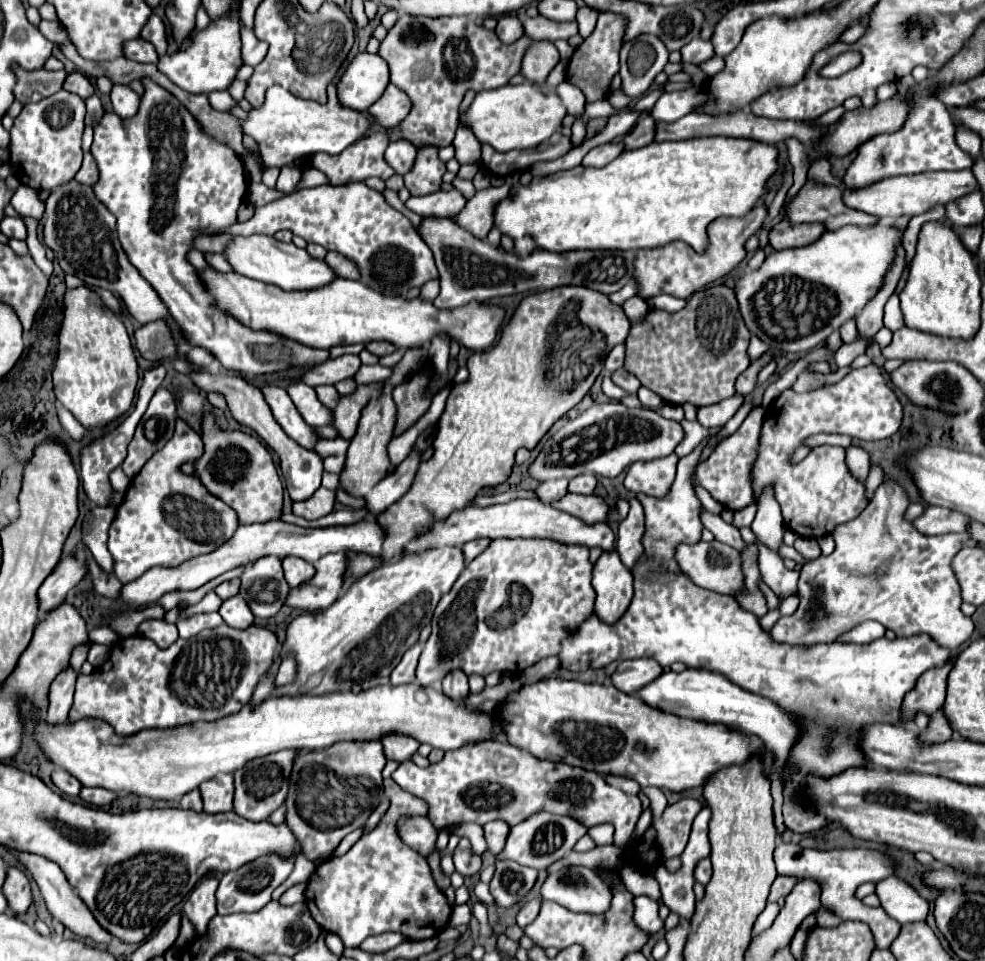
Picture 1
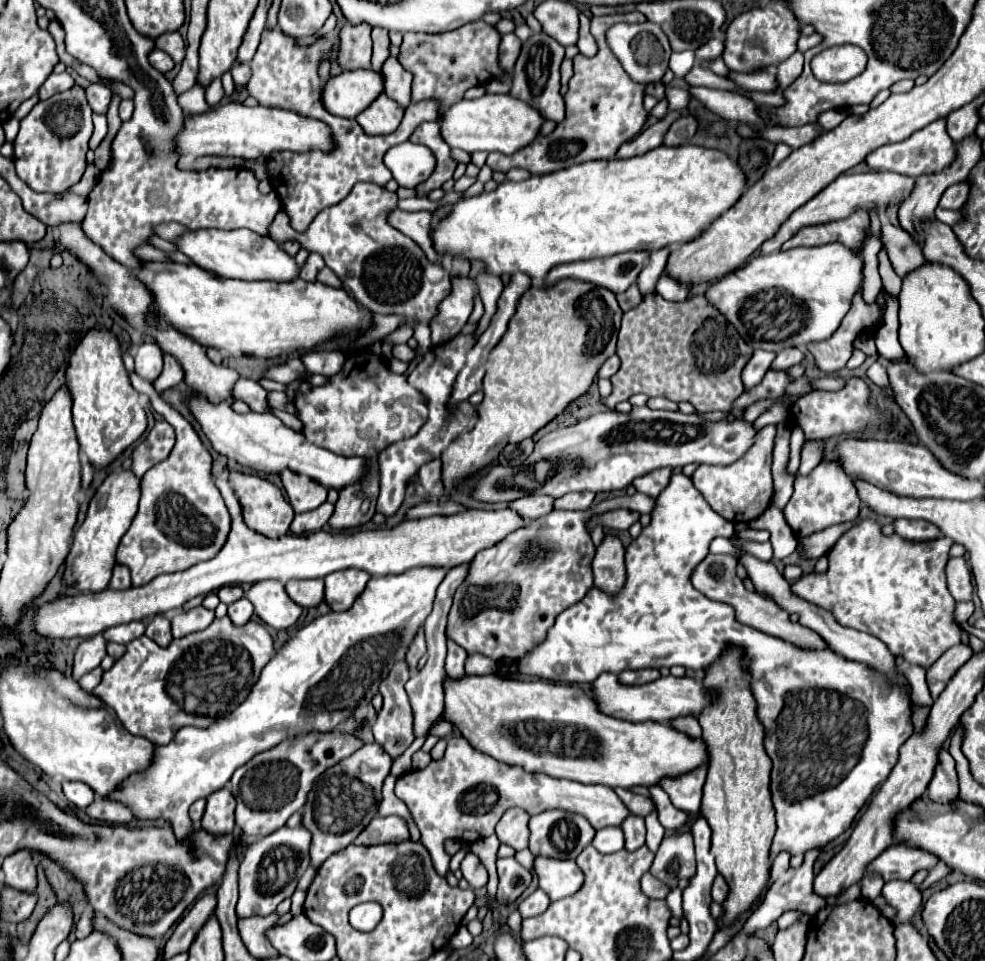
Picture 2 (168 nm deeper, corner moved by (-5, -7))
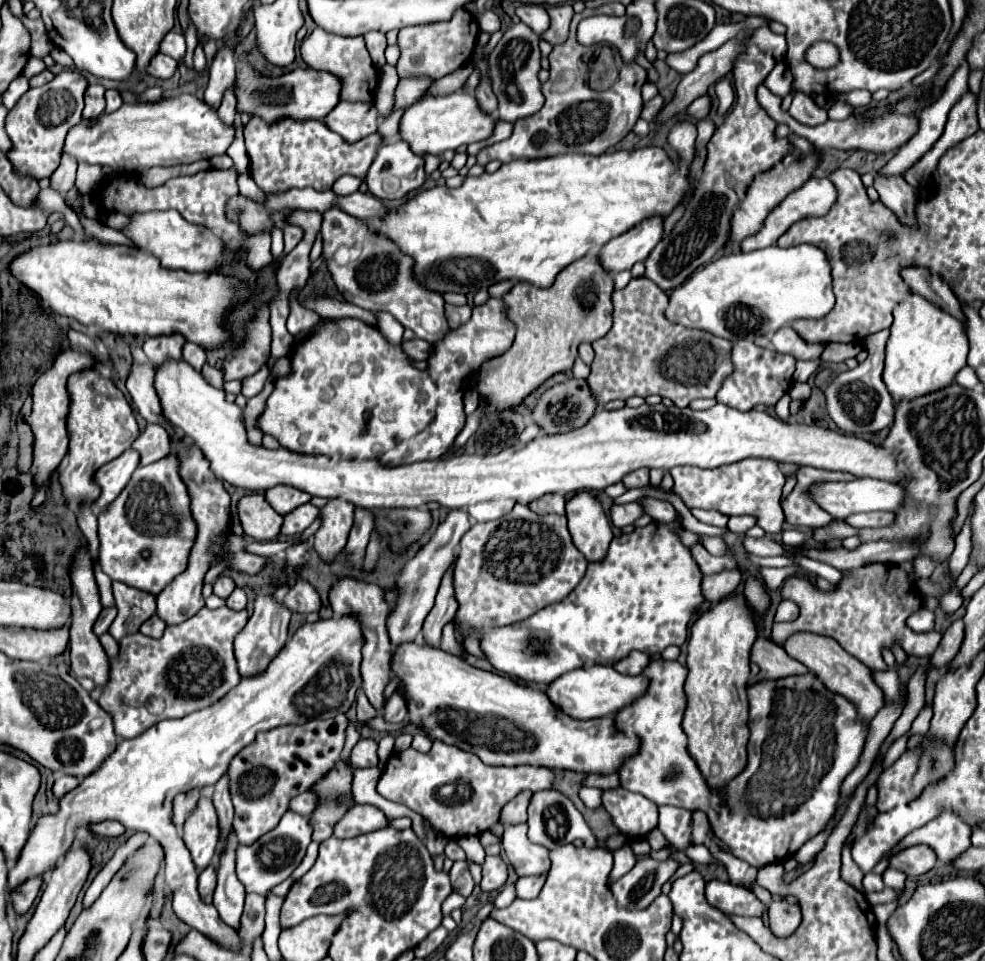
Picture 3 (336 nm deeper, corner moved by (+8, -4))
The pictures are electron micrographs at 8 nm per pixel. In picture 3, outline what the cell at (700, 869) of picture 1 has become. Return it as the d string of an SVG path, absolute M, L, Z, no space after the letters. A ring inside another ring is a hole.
M713 879L705 885L705 897L719 911L733 913L733 915L759 917L765 909L751 891L719 879Z

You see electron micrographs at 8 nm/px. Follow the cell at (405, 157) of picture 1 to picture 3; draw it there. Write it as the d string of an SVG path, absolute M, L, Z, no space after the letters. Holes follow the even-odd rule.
M391 141L377 151L365 181L375 197L383 201L401 199L423 185L423 157L413 155L409 143Z

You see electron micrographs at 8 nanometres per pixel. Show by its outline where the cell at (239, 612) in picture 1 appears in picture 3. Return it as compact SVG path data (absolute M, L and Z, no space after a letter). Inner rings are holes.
M237 587L237 589L227 597L227 607L235 609L235 611L241 611L241 609L245 609L245 605L247 605L247 595L245 595L243 589Z

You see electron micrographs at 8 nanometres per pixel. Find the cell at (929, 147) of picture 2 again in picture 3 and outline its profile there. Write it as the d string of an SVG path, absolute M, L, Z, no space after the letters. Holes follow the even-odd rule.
M851 115L845 121L827 121L827 123L817 125L817 127L807 127L807 125L801 125L797 121L791 123L789 119L785 119L785 125L793 133L805 137L815 147L845 149L845 151L857 149L857 151L867 151L867 153L889 153L889 151L901 149L915 135L919 121L915 117L907 117L907 115L883 115L883 117L873 119L873 121L861 121L855 115Z

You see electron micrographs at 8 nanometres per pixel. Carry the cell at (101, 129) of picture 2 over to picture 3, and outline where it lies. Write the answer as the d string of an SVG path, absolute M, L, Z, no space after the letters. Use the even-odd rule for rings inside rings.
M63 155L61 165L57 169L55 175L51 175L51 187L59 193L67 193L73 185L75 185L75 171L77 171L77 163L71 155Z

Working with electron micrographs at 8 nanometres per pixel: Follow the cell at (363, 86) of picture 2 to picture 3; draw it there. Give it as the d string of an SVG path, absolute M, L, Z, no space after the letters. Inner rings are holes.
M237 63L237 111L259 115L265 121L293 117L293 119L323 119L341 101L341 79L327 71L295 69L275 79L259 77L247 63Z

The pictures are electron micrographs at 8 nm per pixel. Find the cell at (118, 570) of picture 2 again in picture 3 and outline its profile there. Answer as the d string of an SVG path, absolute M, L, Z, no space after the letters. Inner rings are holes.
M113 581L113 597L117 605L117 619L111 623L109 633L121 641L129 633L137 633L139 625L147 621L155 611L155 597L145 591L135 591L125 583Z

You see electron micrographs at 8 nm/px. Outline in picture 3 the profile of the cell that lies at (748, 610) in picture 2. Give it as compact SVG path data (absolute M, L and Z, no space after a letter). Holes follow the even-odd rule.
M799 631L783 641L783 649L787 651L789 657L801 661L809 671L817 673L825 681L825 687L851 699L857 705L863 721L871 721L873 715L877 715L877 711L883 707L881 689L873 683L869 667L865 667L859 659L849 655L835 639L825 637L825 635L817 635L817 633L809 633L809 631Z

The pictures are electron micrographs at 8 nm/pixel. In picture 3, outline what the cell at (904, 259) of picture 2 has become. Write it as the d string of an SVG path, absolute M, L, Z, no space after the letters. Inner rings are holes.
M903 267L903 271L899 271L899 275L911 287L913 293L923 295L925 299L933 301L943 311L951 313L953 317L957 317L959 321L965 323L961 305L957 301L957 297L953 295L951 287L947 283L941 283L941 279L937 279L937 275L931 275L931 271L927 267Z

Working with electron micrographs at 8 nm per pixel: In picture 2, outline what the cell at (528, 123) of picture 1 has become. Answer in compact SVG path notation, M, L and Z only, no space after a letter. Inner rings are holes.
M484 94L474 100L462 98L444 110L440 116L440 136L450 148L460 148L468 154L478 150L514 154L514 150L520 150L538 136L542 122L544 118L538 112L508 94Z

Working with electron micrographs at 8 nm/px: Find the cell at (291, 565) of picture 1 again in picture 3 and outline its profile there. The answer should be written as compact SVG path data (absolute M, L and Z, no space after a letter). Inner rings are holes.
M297 579L297 583L289 587L287 595L283 597L283 603L287 609L295 613L313 613L313 611L319 611L321 607L317 591L303 579Z

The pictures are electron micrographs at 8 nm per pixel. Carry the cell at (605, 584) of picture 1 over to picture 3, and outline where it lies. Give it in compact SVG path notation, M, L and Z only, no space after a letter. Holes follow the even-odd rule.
M589 491L577 493L567 501L567 519L573 543L583 553L583 557L589 563L603 559L607 555L613 533L597 497Z

